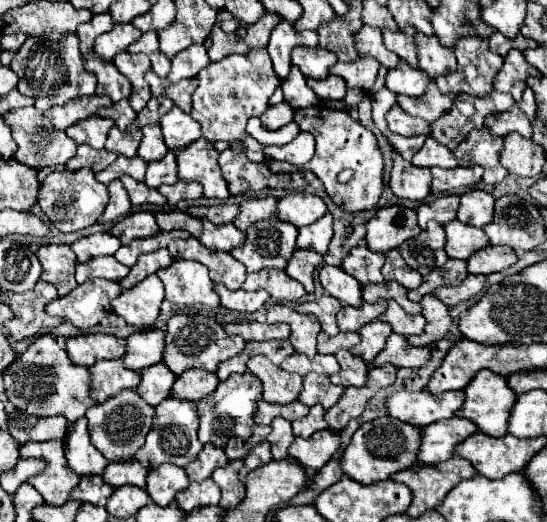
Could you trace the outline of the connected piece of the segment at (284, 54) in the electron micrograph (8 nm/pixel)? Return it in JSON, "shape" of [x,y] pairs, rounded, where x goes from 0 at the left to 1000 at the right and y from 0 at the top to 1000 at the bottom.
{"shape":[[[514,38],[499,61],[495,61],[495,77],[492,77],[492,107],[499,115],[499,130],[510,142],[510,149],[517,153],[528,134],[532,134],[532,96],[539,88],[580,88],[580,65],[569,57],[554,57],[543,61],[525,38]]]}

